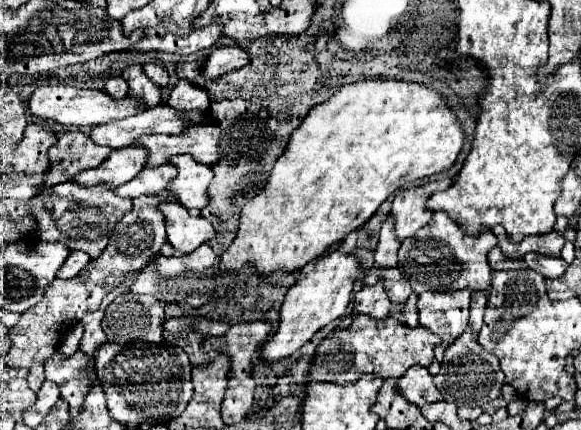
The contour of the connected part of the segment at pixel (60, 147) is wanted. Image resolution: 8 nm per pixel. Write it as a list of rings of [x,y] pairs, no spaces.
[[[82,131],[64,133],[58,143],[48,151],[50,167],[44,175],[42,189],[64,183],[84,169],[98,167],[108,155],[110,147],[94,145],[92,139],[88,139],[88,135],[84,135]]]

